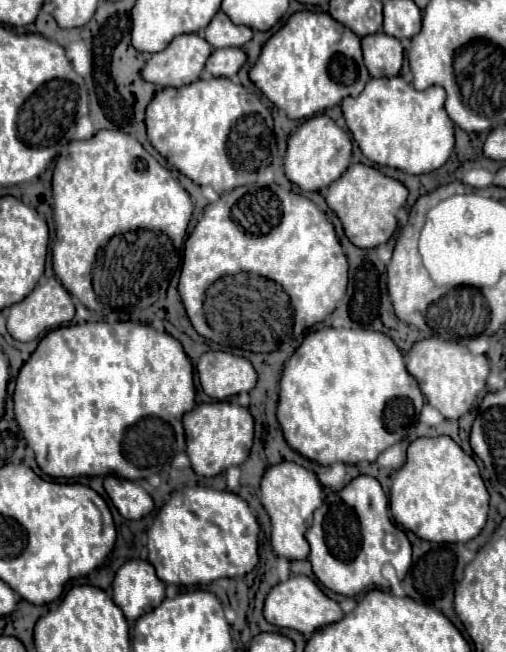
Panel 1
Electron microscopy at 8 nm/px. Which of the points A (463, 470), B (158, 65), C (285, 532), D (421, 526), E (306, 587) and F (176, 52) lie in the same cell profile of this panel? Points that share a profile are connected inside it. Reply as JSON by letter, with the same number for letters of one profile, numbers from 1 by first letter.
{"A":1,"B":2,"C":3,"D":1,"E":4,"F":2}

